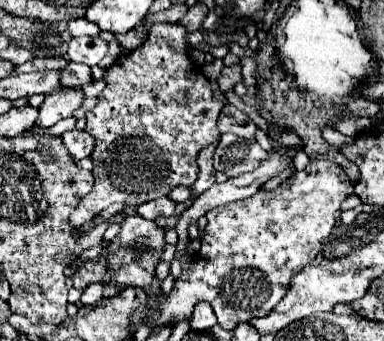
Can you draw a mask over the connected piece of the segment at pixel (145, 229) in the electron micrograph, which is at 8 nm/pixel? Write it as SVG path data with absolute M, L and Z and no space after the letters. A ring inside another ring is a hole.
M128 216L120 222L120 234L114 240L110 240L96 258L78 266L76 274L72 276L74 288L84 290L94 282L148 286L154 282L154 268L158 264L158 254L162 252L164 244L166 244L164 230L158 228L152 220L144 220L140 216Z

